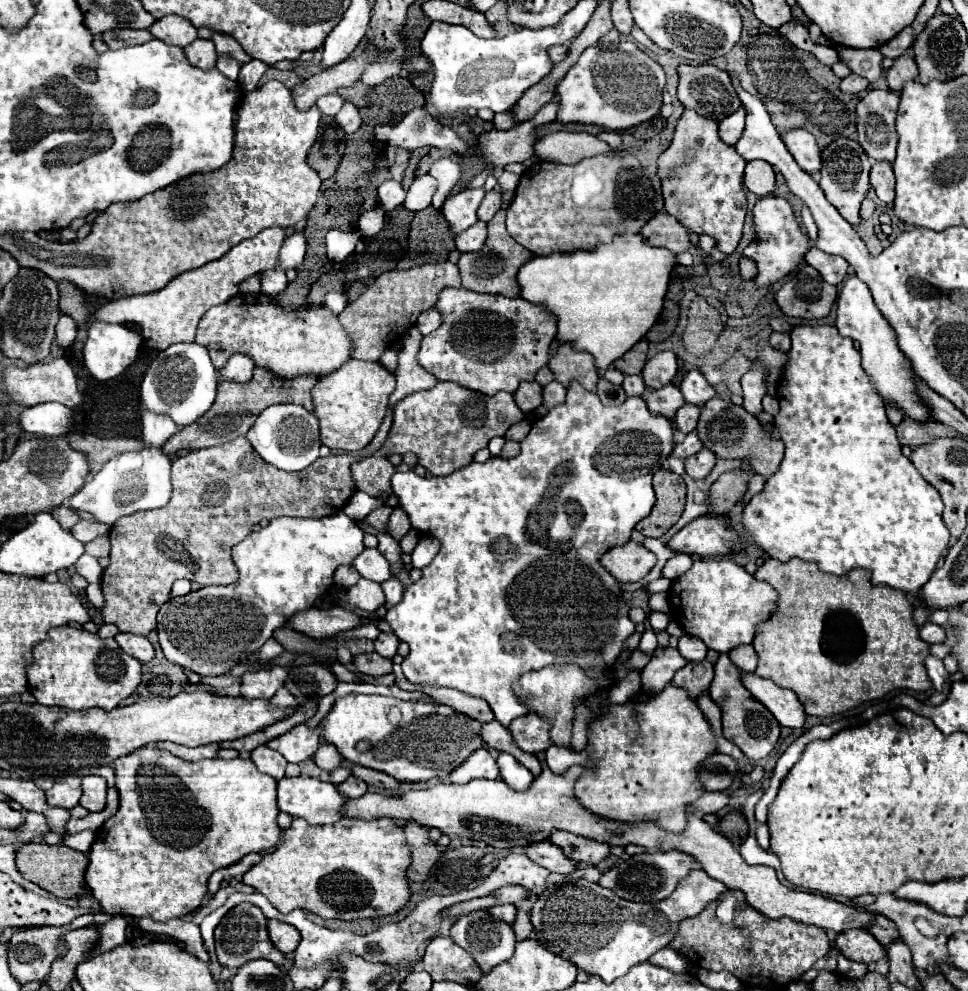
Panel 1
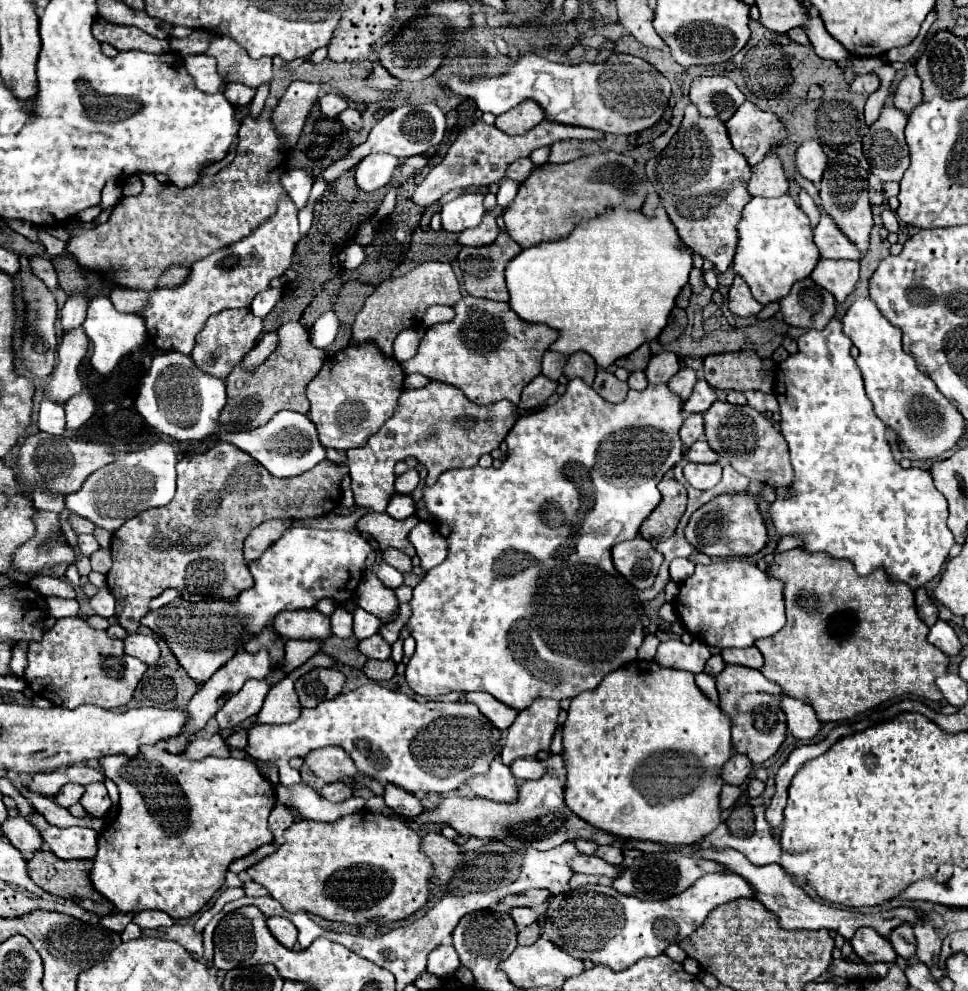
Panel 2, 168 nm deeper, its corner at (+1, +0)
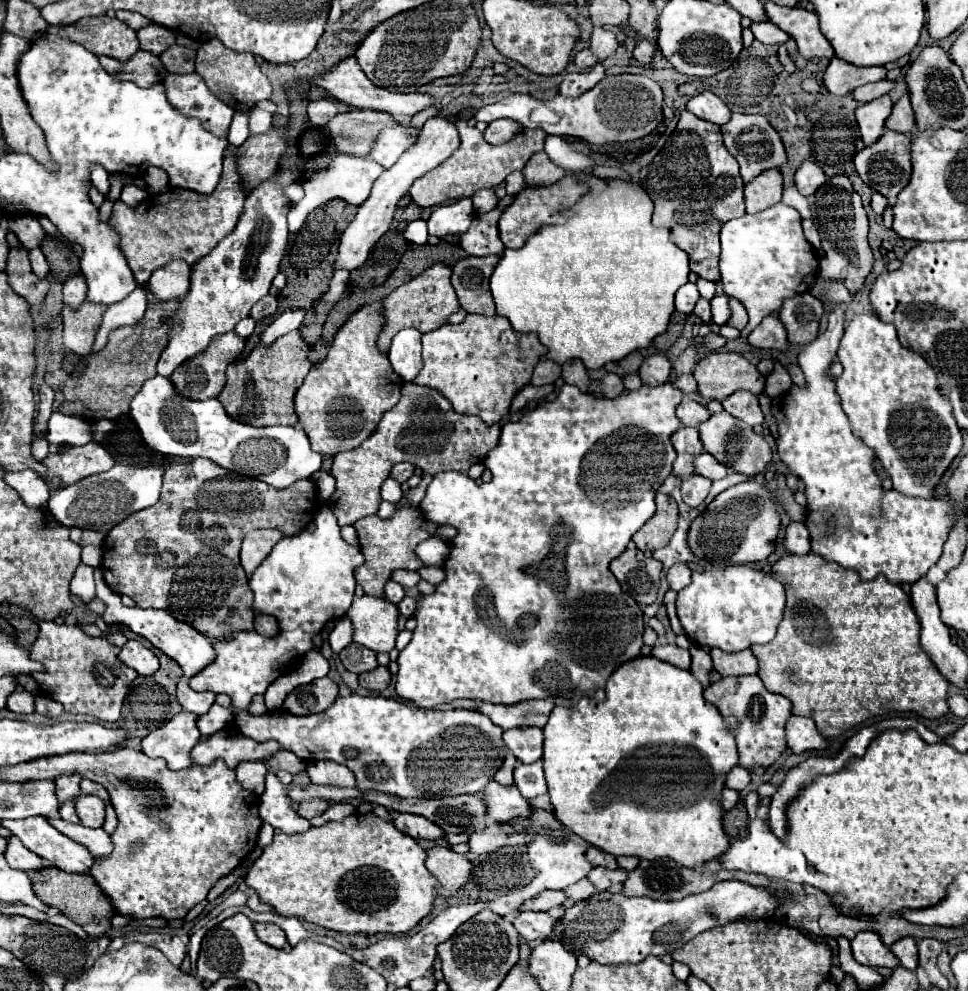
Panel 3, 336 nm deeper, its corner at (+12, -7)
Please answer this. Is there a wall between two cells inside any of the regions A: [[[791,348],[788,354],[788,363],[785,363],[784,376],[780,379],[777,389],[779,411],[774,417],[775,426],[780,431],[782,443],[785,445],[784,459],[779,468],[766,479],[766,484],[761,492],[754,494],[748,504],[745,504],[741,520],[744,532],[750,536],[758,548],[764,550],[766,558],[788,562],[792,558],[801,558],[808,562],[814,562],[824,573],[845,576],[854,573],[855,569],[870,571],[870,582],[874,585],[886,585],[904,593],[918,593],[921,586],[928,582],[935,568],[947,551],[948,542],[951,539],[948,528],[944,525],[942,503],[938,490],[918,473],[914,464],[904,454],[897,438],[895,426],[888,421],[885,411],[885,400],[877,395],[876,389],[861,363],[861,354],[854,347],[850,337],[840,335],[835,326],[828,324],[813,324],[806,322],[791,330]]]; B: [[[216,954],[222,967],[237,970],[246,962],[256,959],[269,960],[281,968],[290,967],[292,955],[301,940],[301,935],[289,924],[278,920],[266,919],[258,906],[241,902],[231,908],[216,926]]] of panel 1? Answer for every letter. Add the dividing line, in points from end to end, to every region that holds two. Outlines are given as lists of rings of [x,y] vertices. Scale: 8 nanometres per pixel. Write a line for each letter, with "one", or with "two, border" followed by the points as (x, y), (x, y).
A: one
B: two, border (268, 919), (266, 931), (269, 940), (279, 951), (287, 956), (291, 956)

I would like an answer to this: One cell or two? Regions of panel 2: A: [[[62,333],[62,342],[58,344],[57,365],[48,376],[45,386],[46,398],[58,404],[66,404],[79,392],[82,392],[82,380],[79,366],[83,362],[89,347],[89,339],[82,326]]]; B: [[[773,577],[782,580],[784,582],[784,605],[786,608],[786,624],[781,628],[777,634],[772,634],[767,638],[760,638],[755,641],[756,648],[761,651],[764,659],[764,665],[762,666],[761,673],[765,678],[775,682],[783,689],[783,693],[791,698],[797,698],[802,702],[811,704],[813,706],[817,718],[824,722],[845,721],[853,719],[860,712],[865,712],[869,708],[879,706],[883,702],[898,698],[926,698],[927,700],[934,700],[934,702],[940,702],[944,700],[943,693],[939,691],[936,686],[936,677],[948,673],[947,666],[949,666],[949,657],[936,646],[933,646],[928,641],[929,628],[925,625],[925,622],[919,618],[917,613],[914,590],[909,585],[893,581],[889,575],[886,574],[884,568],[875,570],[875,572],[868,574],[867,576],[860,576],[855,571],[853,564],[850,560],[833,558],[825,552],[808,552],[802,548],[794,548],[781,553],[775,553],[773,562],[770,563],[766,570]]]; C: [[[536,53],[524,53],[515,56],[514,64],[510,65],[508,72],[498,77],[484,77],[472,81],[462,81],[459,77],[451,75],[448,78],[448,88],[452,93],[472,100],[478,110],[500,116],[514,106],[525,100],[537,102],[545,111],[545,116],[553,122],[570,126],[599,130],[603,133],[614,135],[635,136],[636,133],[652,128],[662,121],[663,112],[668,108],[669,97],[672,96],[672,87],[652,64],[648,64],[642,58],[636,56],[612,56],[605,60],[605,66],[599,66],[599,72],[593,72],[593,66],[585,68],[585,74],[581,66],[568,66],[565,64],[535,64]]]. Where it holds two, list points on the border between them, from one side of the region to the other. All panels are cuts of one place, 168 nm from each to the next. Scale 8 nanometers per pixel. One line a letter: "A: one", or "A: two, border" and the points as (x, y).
A: one
B: one
C: one

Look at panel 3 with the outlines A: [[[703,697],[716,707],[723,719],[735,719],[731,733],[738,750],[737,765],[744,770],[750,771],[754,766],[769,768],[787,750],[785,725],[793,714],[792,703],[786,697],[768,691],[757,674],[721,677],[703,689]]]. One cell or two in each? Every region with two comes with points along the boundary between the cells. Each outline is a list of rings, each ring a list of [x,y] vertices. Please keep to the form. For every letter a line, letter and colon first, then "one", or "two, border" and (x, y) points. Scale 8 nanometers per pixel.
A: one

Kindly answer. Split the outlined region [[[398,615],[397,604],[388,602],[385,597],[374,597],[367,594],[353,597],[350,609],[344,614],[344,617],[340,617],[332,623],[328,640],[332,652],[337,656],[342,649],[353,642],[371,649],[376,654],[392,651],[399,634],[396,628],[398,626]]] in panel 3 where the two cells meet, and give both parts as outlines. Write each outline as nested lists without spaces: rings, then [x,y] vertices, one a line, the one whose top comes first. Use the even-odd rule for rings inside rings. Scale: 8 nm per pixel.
[[[363,594],[353,597],[353,601],[351,603],[350,609],[348,609],[345,614],[352,621],[352,626],[354,627],[354,638],[353,642],[359,643],[363,647],[367,647],[367,649],[371,649],[377,653],[380,652],[389,652],[395,648],[395,642],[399,631],[397,631],[398,626],[398,615],[399,610],[397,604],[388,602],[385,597],[374,597],[373,595]]]
[[[344,614],[344,617],[340,617],[332,623],[328,641],[334,655],[337,656],[342,649],[353,643],[353,638],[354,627],[347,615]]]

